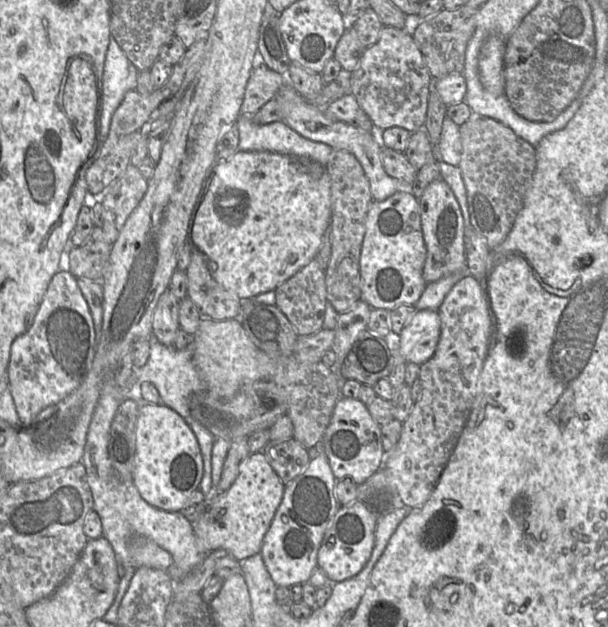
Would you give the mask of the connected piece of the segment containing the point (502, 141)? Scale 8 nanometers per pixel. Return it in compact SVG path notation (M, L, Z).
M472 115L468 119L468 121L466 121L463 125L459 127L460 127L460 140L461 140L461 157L458 167L461 171L464 185L466 188L467 205L469 210L470 222L473 228L475 229L476 233L480 234L487 240L487 244L490 247L490 249L496 248L500 246L507 239L520 213L524 208L527 192L531 187L533 176L537 166L536 148L531 146L529 143L527 143L520 137L518 137L509 127L488 117Z

